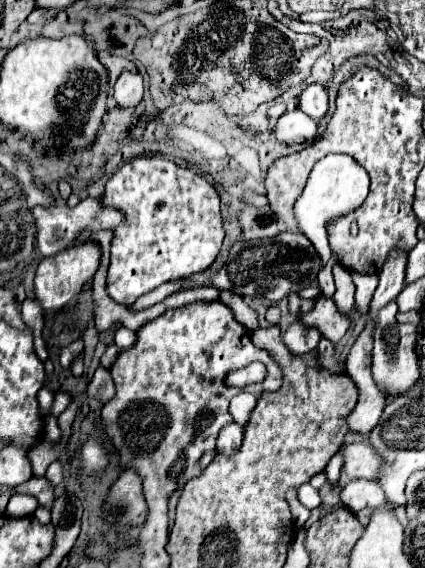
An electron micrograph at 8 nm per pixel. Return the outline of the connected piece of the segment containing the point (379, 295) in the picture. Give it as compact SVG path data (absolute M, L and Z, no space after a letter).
M394 248L378 278L380 278L380 284L374 292L374 298L370 302L370 318L376 322L376 310L380 310L384 304L388 304L390 300L394 300L400 290L404 288L404 276L406 276L406 264L408 264L408 252L402 250L402 248Z

